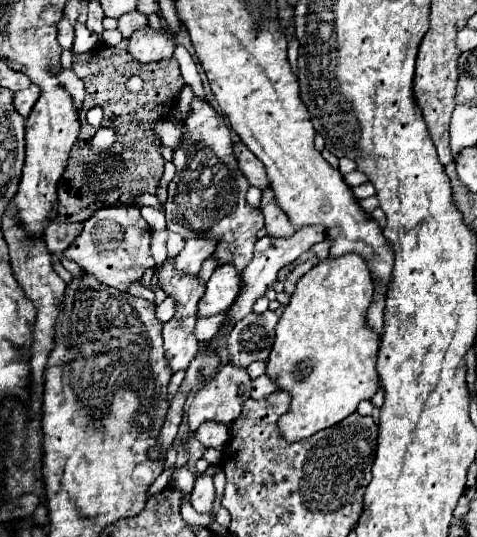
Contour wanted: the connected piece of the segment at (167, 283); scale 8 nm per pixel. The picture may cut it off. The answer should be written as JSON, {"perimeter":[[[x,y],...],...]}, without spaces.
{"perimeter":[[[168,257],[166,263],[158,269],[158,285],[160,289],[176,301],[176,313],[174,317],[164,323],[164,349],[166,349],[166,359],[170,361],[172,371],[186,369],[194,355],[198,353],[198,339],[194,335],[194,325],[198,319],[198,303],[206,291],[206,283],[198,279],[198,275],[184,275],[176,271],[174,267],[174,257]]]}

